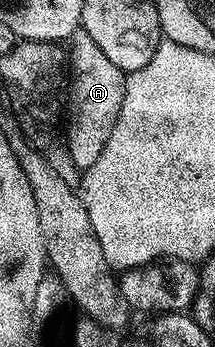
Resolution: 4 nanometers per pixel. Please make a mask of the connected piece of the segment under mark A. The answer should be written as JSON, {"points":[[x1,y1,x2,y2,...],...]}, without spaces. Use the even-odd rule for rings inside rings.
{"points":[[78,28,73,32,71,44,68,46,67,57,71,62,71,85,73,81,73,90,67,93,67,125,69,121,69,130,64,130,63,137,67,142,67,148,71,159,81,170,91,167,99,155,103,155,103,147,119,119,119,111,123,107,125,98,125,82,127,74,107,55,103,55,103,50,87,35,87,31]]}

